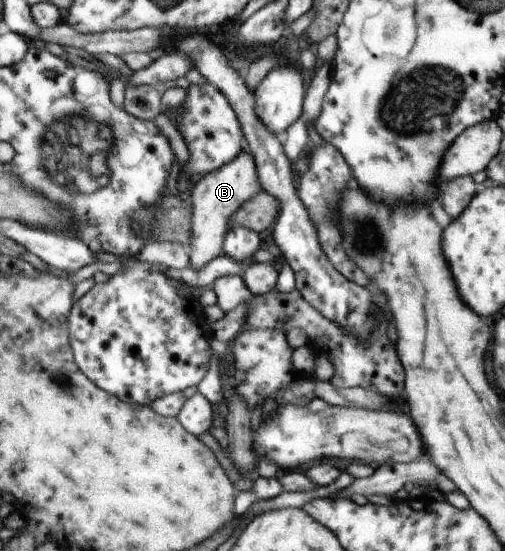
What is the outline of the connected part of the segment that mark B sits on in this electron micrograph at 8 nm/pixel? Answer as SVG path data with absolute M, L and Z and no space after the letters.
M242 151L231 163L220 166L196 182L188 198L192 209L191 239L188 240L186 248L188 267L204 268L222 254L223 240L227 234L231 216L260 190L260 184L256 180L254 160L250 153Z

